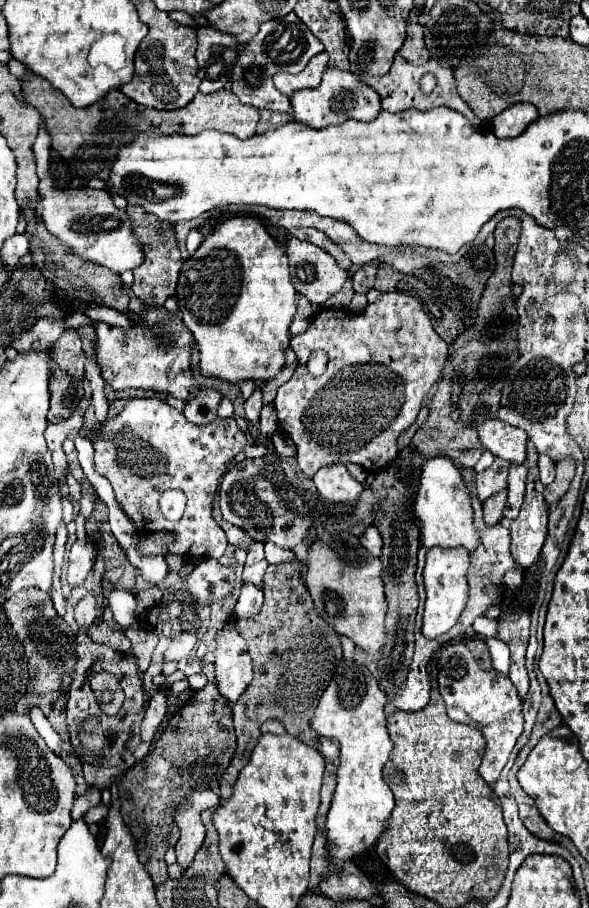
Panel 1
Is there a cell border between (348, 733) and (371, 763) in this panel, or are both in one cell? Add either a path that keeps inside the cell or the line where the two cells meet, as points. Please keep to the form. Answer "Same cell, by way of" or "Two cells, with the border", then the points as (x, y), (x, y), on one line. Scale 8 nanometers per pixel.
Same cell, by way of (358, 745)

